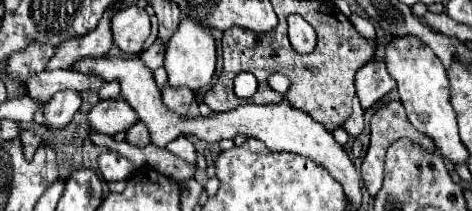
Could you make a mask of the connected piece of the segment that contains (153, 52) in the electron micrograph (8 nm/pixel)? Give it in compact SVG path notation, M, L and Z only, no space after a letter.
M157 39L147 51L139 53L139 59L145 63L145 67L149 67L151 71L155 71L157 67L163 65L163 51L165 51L165 47L163 47L161 41Z

